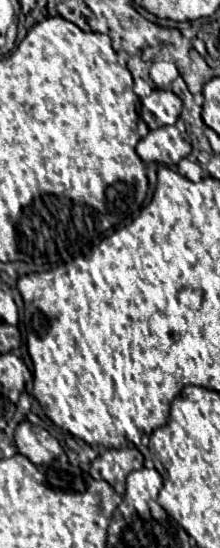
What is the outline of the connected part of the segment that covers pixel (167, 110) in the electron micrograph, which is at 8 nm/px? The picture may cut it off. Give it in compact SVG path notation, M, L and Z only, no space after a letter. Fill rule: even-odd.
M154 89L152 95L141 99L140 116L150 129L174 125L182 111L182 101L172 91Z

